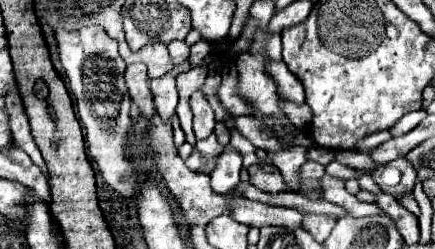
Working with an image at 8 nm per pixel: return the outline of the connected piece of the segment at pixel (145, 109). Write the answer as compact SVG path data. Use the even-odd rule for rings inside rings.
M130 64L126 68L126 88L130 98L138 104L138 110L144 118L152 118L154 114L154 102L152 102L152 92L150 92L150 80L146 76L146 66L144 64Z

